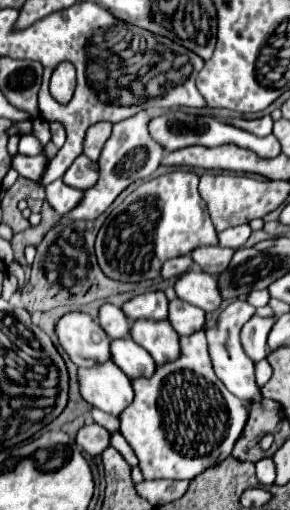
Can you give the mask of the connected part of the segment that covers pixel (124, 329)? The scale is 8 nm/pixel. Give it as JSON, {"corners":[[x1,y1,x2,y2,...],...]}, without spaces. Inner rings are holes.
{"corners":[[104,303,100,307,100,313,98,313,98,321,102,325,102,329,112,337,112,339,120,339,120,337,126,337,128,335,128,329,130,329,130,323,128,319,124,317,124,311,112,303]]}

